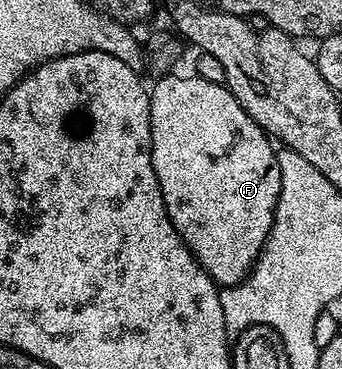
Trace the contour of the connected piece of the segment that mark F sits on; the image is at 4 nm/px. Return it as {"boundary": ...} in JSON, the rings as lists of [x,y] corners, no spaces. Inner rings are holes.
{"boundary":[[[188,74],[188,76],[175,75],[162,76],[156,79],[149,88],[151,97],[151,157],[153,158],[153,170],[157,174],[161,186],[161,194],[165,198],[165,210],[169,214],[177,234],[181,234],[181,238],[189,246],[195,260],[211,275],[216,285],[240,284],[246,278],[247,273],[251,271],[256,258],[261,254],[263,243],[267,241],[267,235],[273,226],[277,198],[281,194],[279,152],[263,128],[242,109],[241,103],[233,96],[226,84],[205,82],[205,78],[194,74]]]}

